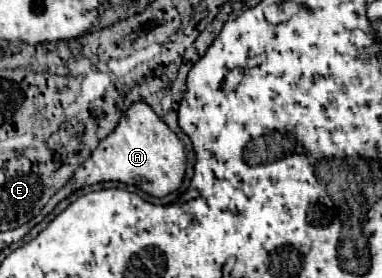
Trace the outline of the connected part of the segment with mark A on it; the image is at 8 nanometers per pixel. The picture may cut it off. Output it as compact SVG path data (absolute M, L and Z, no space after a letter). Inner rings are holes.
M136 102L120 118L112 134L100 140L92 156L80 164L72 180L58 192L70 196L82 186L92 186L98 182L124 182L142 188L146 194L162 198L180 188L186 172L186 152L178 136L154 114L146 102ZM162 172L162 174L160 174Z

